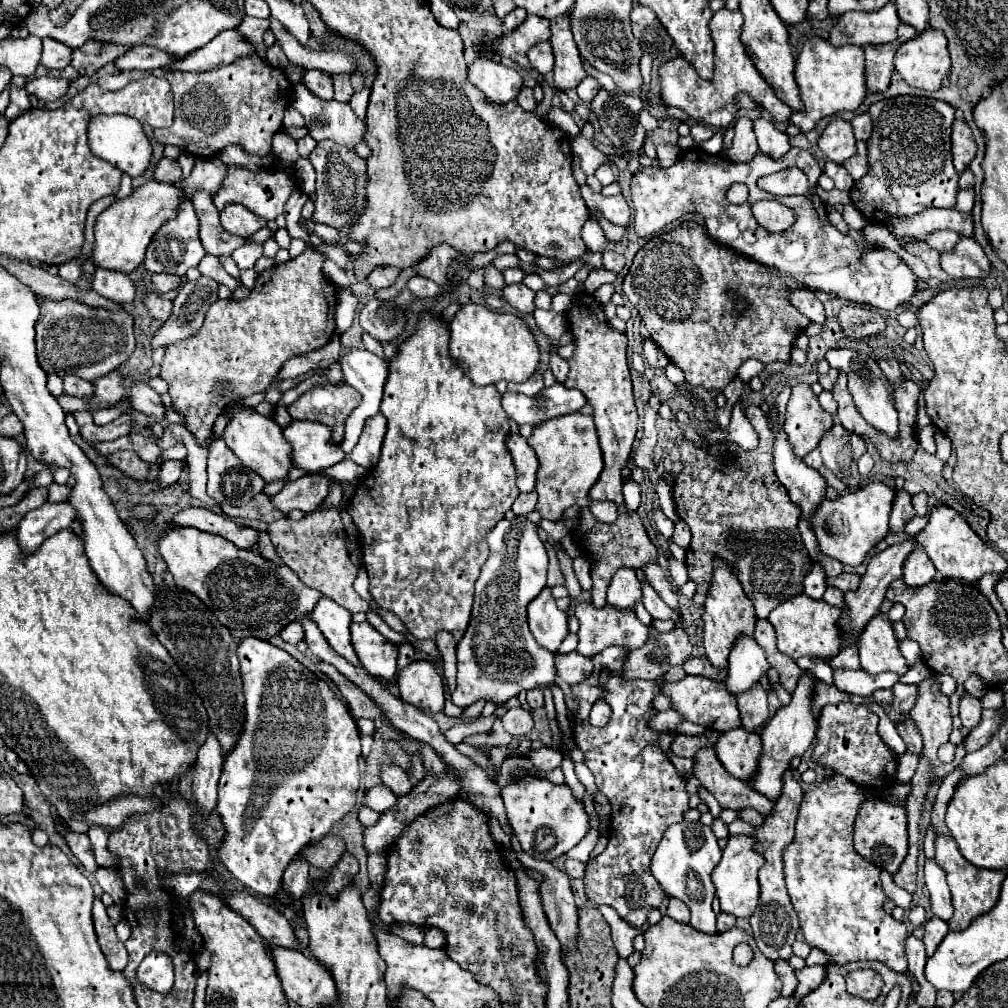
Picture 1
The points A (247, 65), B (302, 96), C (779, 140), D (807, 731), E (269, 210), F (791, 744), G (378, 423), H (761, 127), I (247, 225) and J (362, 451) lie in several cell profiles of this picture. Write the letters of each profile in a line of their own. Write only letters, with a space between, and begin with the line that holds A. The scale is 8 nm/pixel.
A
B
C H
D F
E
G J
I

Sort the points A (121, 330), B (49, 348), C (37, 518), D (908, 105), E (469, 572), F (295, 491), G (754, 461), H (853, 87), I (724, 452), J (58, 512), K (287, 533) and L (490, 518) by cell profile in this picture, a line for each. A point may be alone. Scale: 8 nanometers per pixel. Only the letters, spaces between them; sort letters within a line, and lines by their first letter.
A B
C J
D
E L
F
G I
H
K

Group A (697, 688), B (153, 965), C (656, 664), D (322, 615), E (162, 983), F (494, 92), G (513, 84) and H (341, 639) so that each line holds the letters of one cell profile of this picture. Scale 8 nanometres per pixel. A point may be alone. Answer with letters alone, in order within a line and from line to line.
A
B E
C
D H
F G

